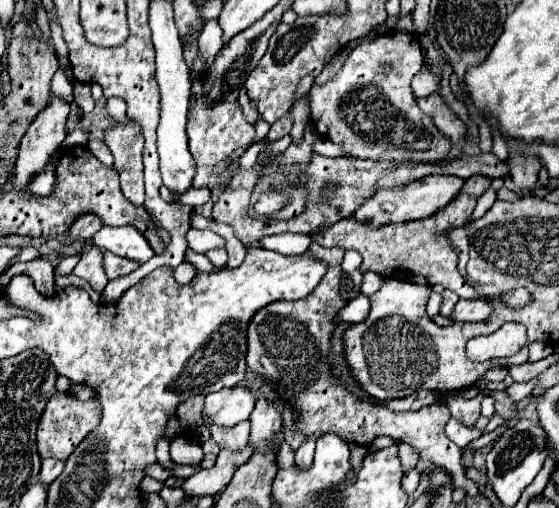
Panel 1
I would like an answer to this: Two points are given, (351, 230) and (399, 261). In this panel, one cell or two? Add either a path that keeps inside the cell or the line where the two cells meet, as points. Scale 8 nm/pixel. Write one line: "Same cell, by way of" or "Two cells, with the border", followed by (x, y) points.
Same cell, by way of (375, 249)

